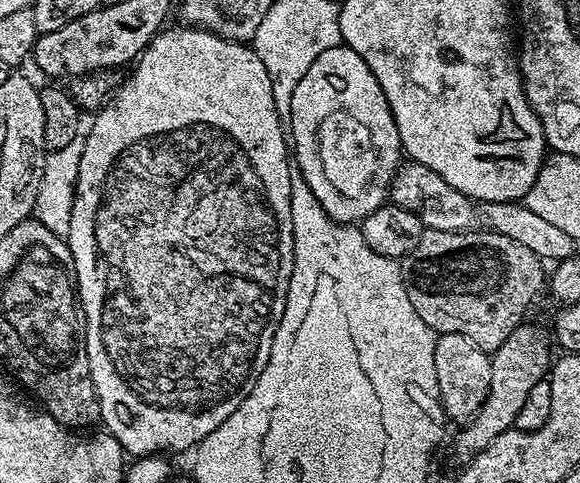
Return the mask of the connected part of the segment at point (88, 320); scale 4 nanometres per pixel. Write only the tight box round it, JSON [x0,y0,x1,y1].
[67,26,291,457]

